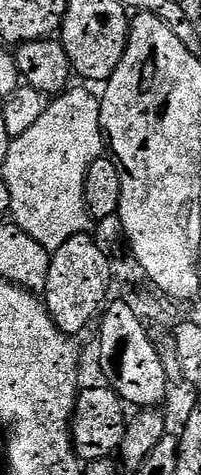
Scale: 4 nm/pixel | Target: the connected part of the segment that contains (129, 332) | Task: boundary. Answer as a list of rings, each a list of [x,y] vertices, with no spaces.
[[[109,303],[99,317],[101,334],[97,341],[101,344],[101,369],[110,386],[121,394],[121,400],[135,407],[157,407],[165,397],[165,388],[171,379],[163,371],[163,363],[157,348],[151,343],[146,322],[137,318],[133,309],[125,305]]]

